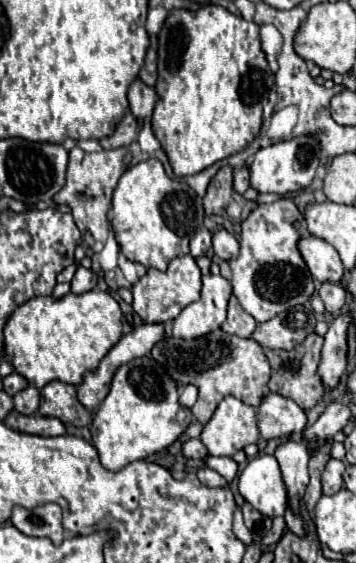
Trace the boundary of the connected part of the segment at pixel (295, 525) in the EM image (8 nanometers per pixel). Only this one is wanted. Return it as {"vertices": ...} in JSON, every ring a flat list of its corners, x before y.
{"vertices":[[287,508,285,522,287,522,287,530,295,532,297,536,301,536,301,532,305,532,305,530,303,530,303,524,301,524,301,516,297,516,297,514,295,514,291,508]]}

